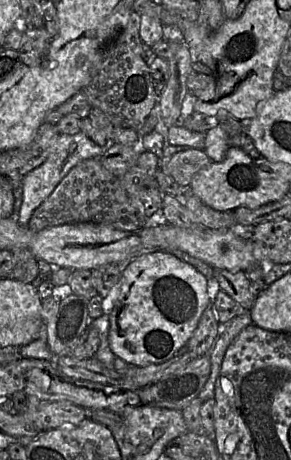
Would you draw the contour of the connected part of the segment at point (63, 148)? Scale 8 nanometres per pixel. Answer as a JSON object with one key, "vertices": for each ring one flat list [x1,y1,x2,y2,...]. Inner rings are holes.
{"vertices":[[82,131,71,135,60,134,46,160,40,166,28,172,21,180,23,201,18,214,19,225,27,226,34,211,51,195,56,186,73,167,84,160,100,157,103,152,104,148]]}

